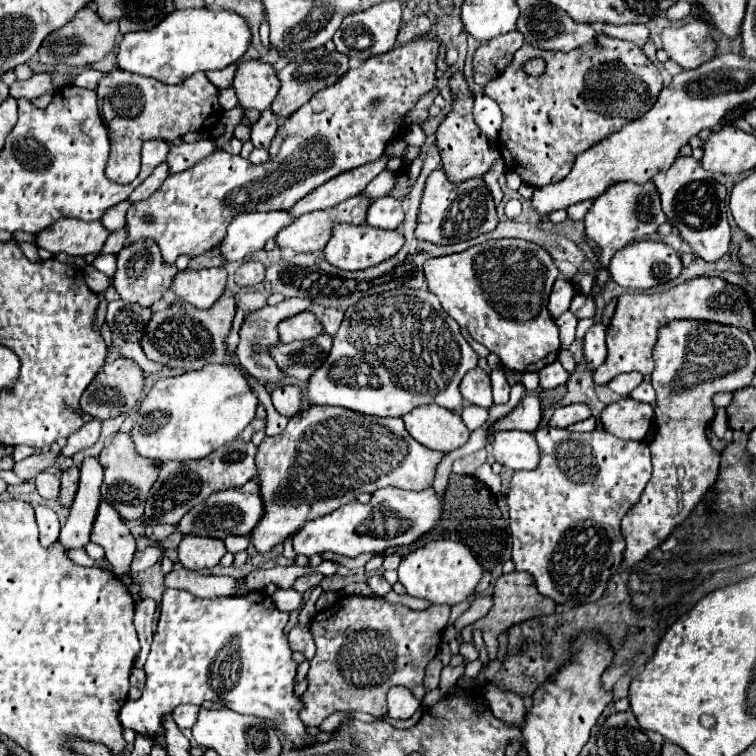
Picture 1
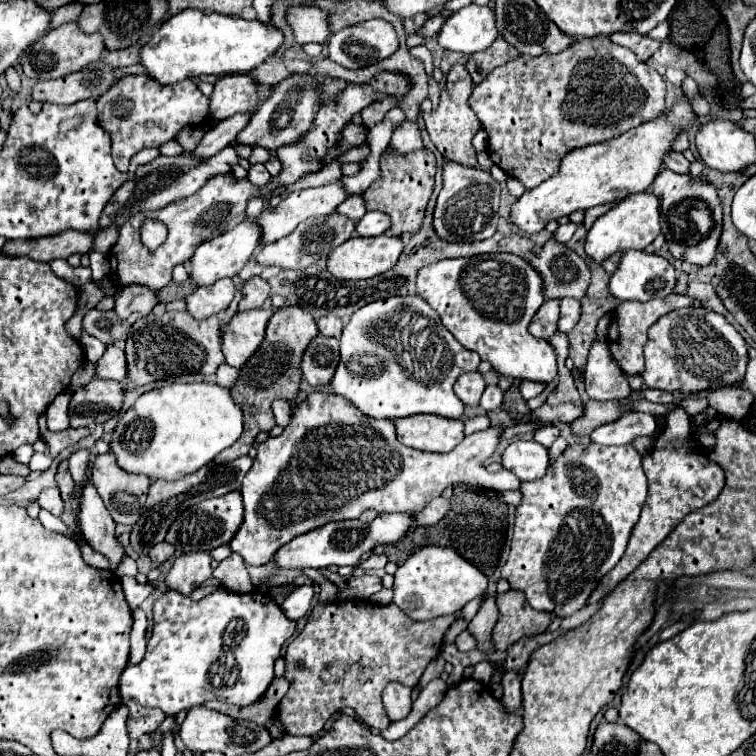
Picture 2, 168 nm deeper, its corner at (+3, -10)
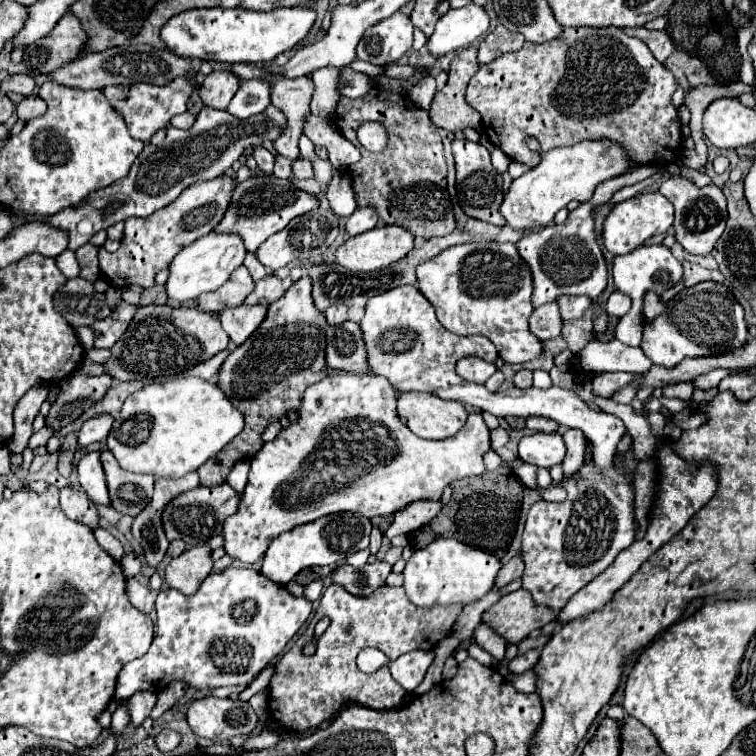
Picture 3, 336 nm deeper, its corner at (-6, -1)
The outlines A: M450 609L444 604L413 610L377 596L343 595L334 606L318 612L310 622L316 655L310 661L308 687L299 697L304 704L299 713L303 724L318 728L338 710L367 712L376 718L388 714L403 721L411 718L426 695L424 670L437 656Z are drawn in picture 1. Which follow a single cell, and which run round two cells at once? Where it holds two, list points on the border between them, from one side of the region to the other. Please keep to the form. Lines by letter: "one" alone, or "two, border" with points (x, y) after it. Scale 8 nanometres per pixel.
A: two, border (421, 700), (417, 699), (405, 686), (394, 685), (385, 694), (387, 713)

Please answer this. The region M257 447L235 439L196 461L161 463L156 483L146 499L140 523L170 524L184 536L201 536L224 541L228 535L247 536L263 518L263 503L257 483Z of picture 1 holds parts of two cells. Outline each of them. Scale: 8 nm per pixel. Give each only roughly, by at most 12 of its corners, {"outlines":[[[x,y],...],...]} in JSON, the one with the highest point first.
{"outlines":[[[252,442],[161,463],[144,527],[176,527],[211,494],[257,479]],[[257,479],[211,494],[175,528],[224,541],[249,537],[263,503]]]}

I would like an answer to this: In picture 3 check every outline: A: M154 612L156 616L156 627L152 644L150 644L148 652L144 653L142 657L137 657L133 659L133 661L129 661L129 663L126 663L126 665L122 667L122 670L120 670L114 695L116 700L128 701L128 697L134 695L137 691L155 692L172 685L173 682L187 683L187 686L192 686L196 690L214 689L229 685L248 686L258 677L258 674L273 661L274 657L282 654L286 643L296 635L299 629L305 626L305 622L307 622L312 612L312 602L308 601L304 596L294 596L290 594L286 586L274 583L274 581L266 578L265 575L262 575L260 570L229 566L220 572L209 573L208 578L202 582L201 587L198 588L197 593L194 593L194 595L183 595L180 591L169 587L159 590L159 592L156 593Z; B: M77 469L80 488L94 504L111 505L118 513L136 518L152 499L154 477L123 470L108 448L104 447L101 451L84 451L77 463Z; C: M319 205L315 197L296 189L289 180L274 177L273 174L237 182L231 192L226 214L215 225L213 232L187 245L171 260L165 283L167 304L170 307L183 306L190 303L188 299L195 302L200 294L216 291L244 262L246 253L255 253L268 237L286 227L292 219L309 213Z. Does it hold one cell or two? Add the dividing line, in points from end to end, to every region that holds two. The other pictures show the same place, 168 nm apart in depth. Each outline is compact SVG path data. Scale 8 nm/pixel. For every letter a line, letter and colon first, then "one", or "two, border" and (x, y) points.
A: one
B: two, border (101, 451), (100, 462), (110, 504)
C: two, border (213, 233), (235, 234), (241, 240), (247, 252)

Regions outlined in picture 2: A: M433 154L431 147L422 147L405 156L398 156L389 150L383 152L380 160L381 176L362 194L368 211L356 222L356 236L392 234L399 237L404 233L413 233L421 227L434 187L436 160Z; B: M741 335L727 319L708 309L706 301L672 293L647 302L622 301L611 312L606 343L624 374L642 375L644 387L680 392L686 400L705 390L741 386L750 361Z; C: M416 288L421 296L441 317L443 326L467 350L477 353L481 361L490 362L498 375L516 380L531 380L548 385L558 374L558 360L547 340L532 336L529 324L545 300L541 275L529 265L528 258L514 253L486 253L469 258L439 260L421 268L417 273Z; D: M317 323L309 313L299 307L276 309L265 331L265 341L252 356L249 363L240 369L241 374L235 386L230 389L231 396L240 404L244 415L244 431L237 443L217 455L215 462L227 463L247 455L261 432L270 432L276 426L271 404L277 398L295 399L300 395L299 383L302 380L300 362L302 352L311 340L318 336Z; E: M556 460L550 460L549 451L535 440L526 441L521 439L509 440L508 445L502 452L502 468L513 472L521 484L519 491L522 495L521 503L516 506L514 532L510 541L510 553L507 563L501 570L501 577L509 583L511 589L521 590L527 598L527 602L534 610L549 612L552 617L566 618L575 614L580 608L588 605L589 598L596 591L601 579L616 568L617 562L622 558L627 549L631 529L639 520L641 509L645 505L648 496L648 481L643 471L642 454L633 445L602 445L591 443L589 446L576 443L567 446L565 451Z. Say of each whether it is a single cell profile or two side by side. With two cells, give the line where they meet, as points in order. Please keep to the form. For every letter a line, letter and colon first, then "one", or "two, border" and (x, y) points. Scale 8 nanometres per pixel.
A: two, border (368, 211), (383, 211), (389, 217), (389, 233)
B: two, border (706, 306), (688, 306), (669, 311), (647, 331), (647, 339), (643, 346), (642, 374)
C: one
D: one
E: two, border (550, 460), (543, 475), (536, 479), (521, 481)

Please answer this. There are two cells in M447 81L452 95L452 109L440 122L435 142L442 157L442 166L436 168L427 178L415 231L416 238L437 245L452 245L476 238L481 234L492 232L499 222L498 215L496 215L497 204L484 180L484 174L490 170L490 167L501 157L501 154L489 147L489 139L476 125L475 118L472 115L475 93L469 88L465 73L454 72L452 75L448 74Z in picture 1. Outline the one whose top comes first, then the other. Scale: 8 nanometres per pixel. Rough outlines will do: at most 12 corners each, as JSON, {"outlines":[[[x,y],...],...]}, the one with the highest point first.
{"outlines":[[[465,73],[448,74],[452,109],[435,142],[449,181],[484,177],[501,154],[472,115]],[[484,177],[427,178],[416,238],[452,245],[492,232]]]}

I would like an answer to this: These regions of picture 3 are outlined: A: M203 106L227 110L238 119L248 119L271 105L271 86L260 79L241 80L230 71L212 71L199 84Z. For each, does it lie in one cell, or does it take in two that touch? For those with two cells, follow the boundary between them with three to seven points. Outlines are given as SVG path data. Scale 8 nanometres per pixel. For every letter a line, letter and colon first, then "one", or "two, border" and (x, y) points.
A: two, border (241, 80), (237, 90), (227, 104), (227, 109)

